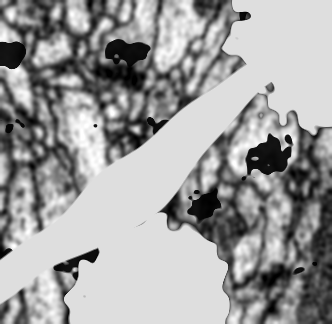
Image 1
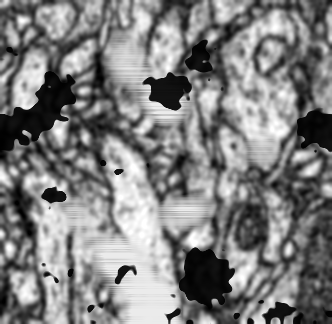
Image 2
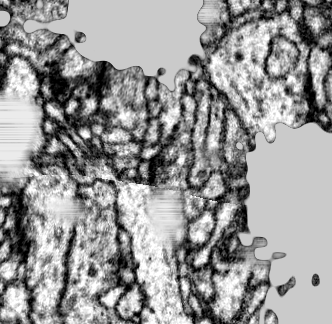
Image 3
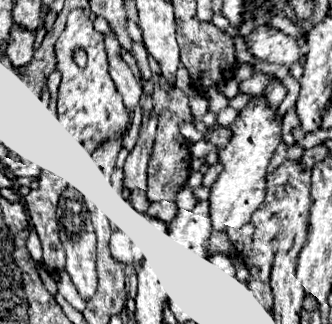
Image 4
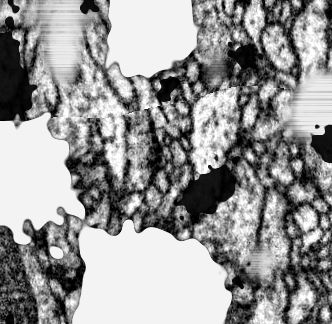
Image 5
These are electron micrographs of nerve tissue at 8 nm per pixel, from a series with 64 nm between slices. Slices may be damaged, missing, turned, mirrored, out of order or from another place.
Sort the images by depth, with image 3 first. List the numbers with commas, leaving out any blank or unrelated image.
3, 2, 4, 1, 5

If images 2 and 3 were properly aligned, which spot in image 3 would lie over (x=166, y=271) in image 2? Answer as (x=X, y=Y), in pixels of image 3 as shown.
(x=169, y=272)

